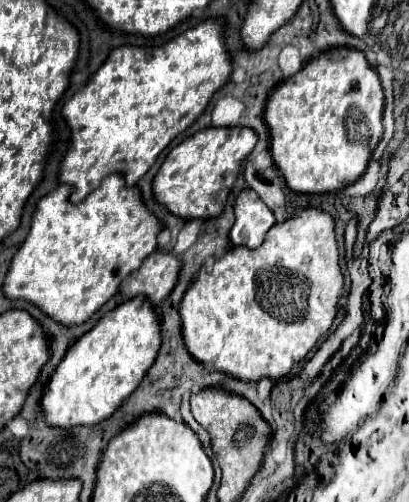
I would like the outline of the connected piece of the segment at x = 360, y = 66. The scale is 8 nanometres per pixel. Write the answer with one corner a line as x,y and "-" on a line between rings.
329,49
309,61
297,75
283,81
267,99
263,117
271,135
273,161
289,189
307,195
325,195
355,183
365,173
371,153
383,137
383,109
385,97
379,75
367,63
365,55
355,49

